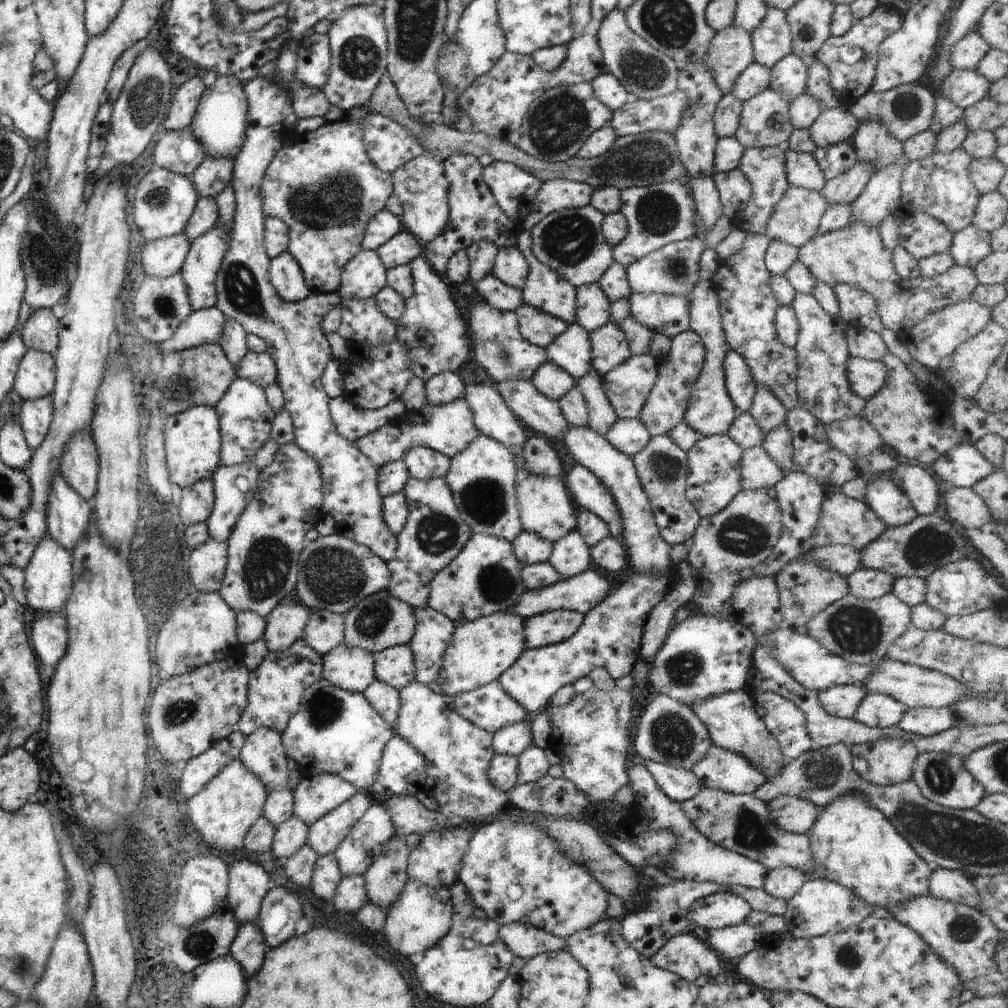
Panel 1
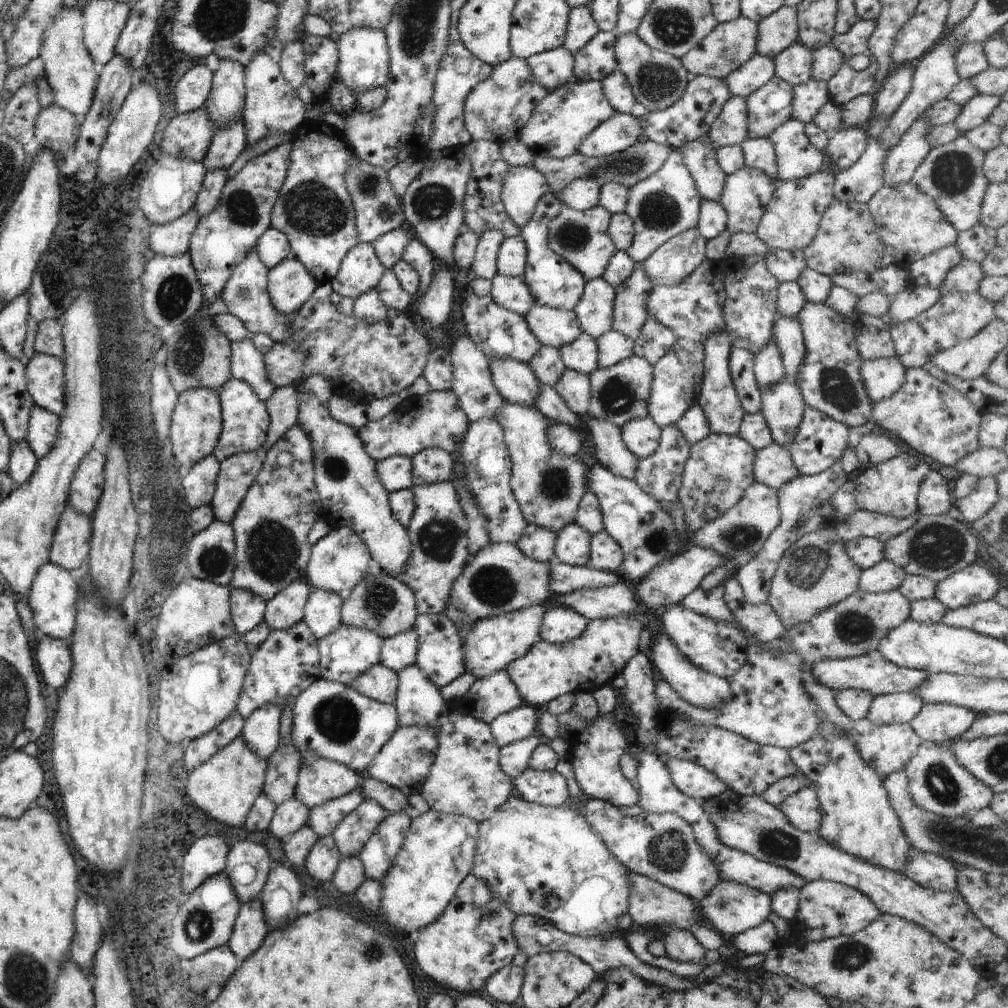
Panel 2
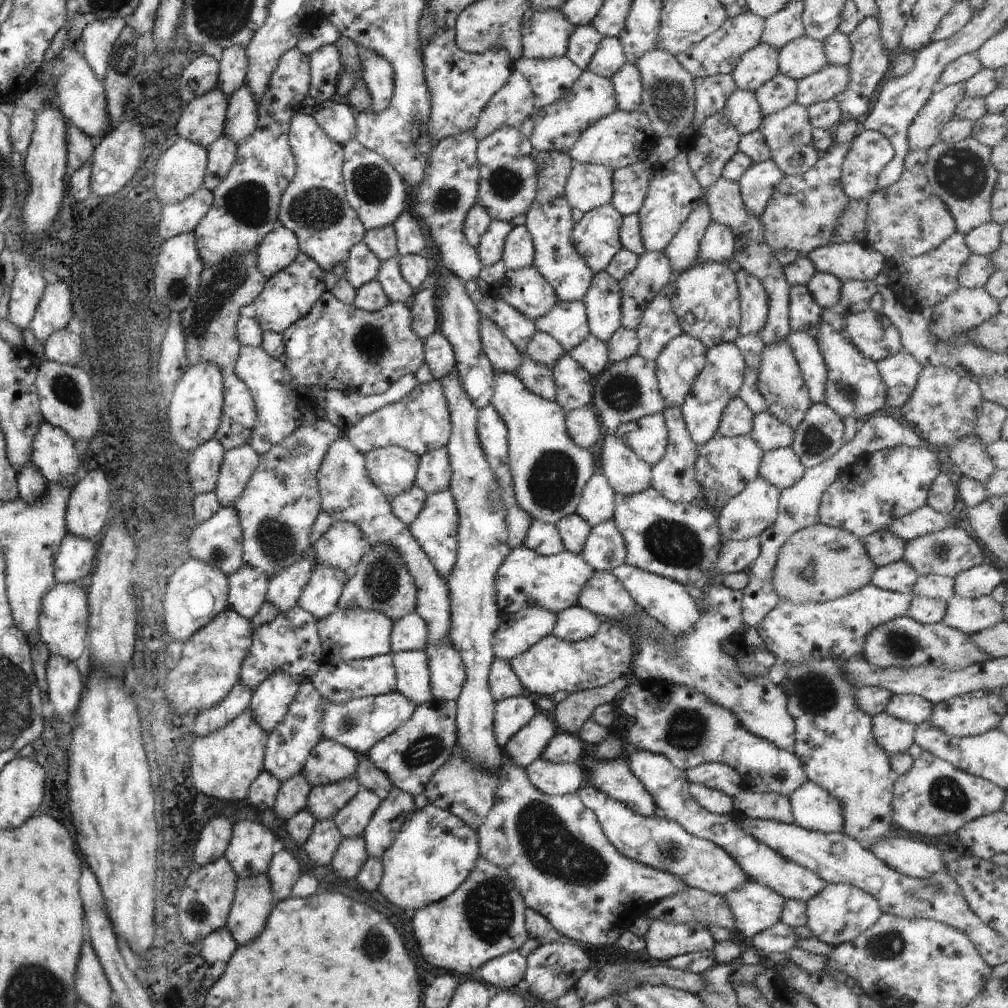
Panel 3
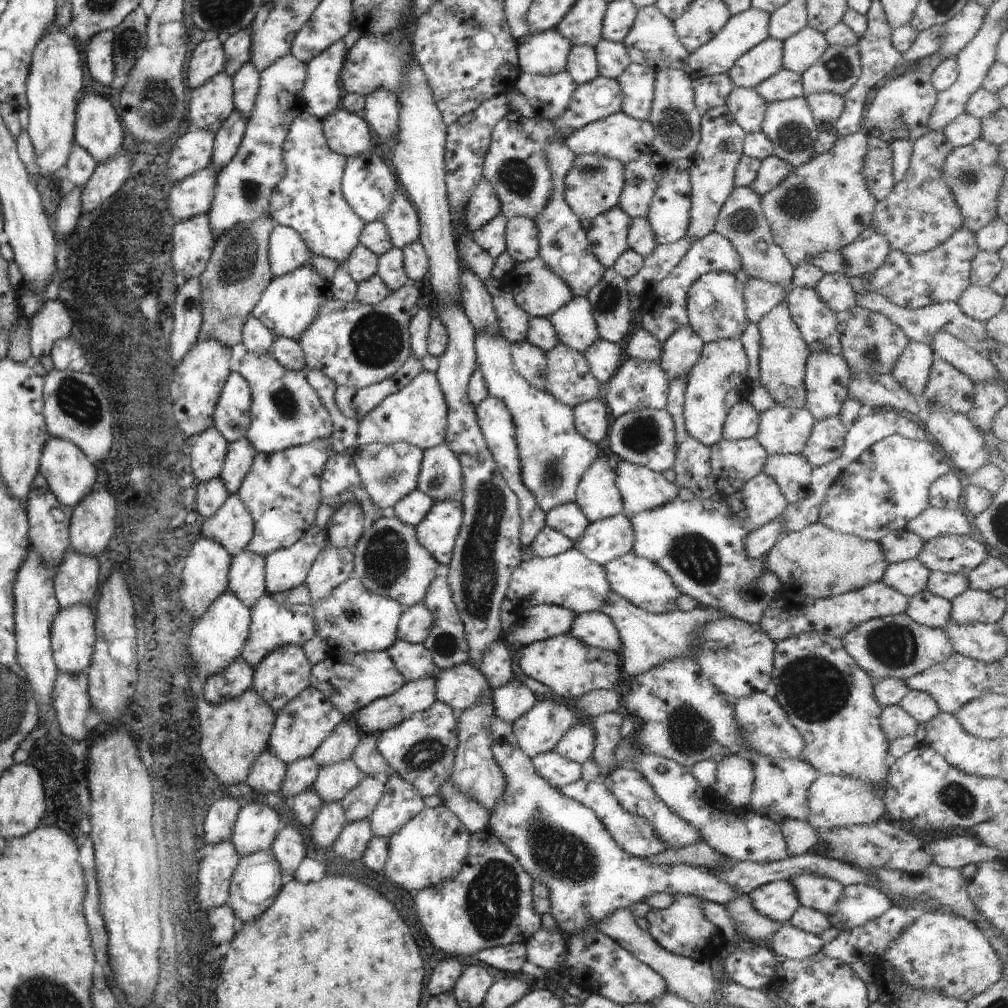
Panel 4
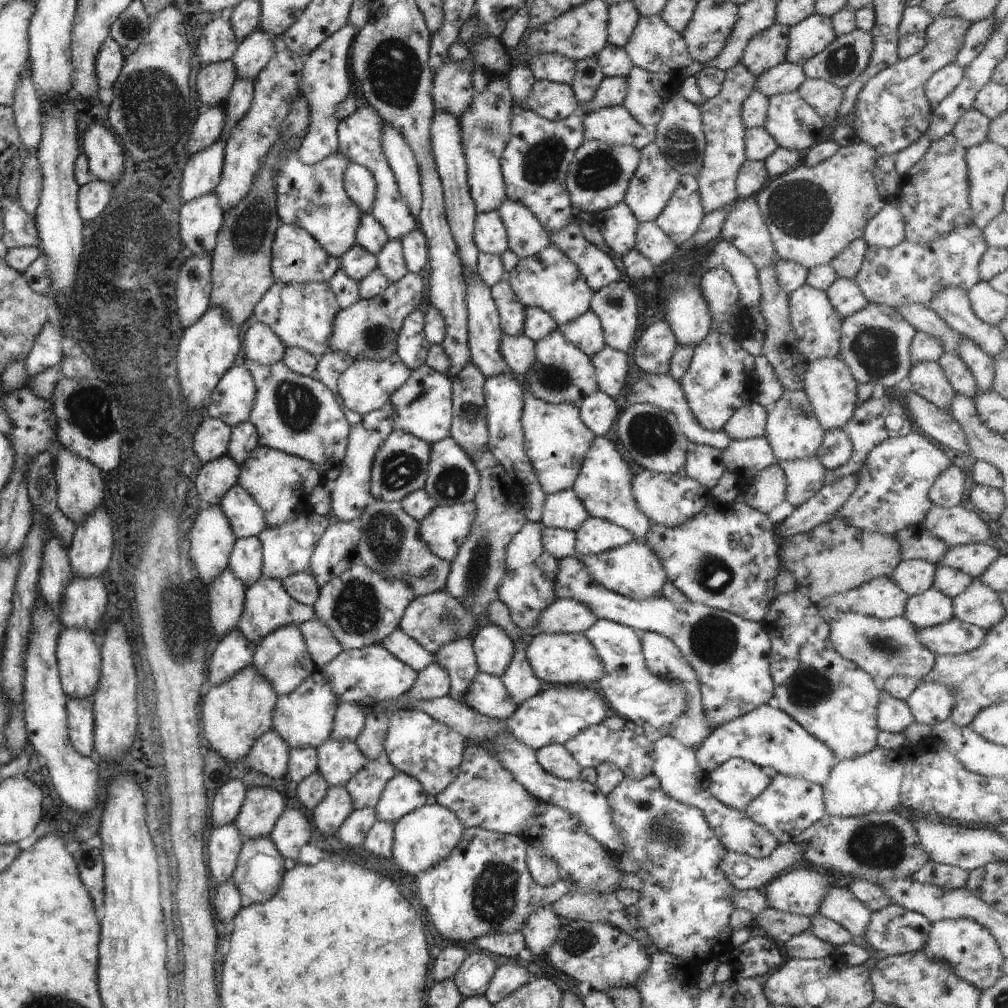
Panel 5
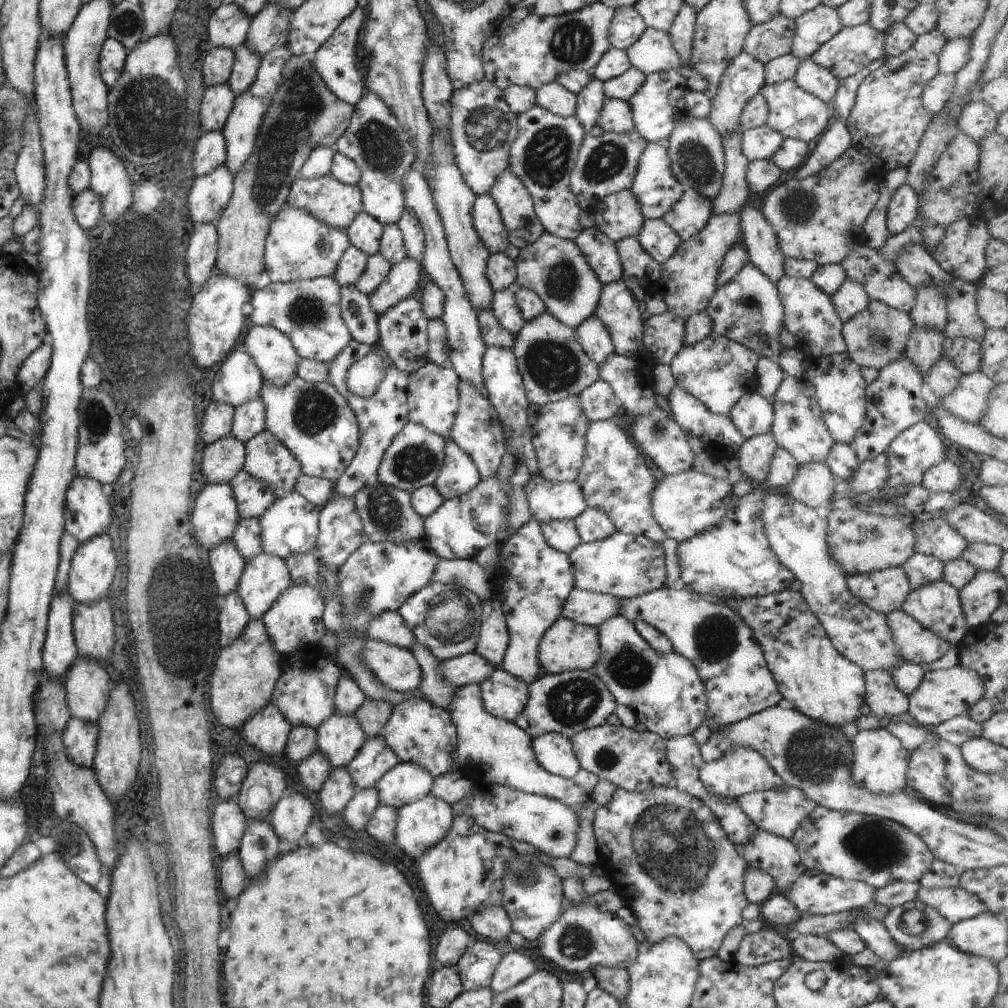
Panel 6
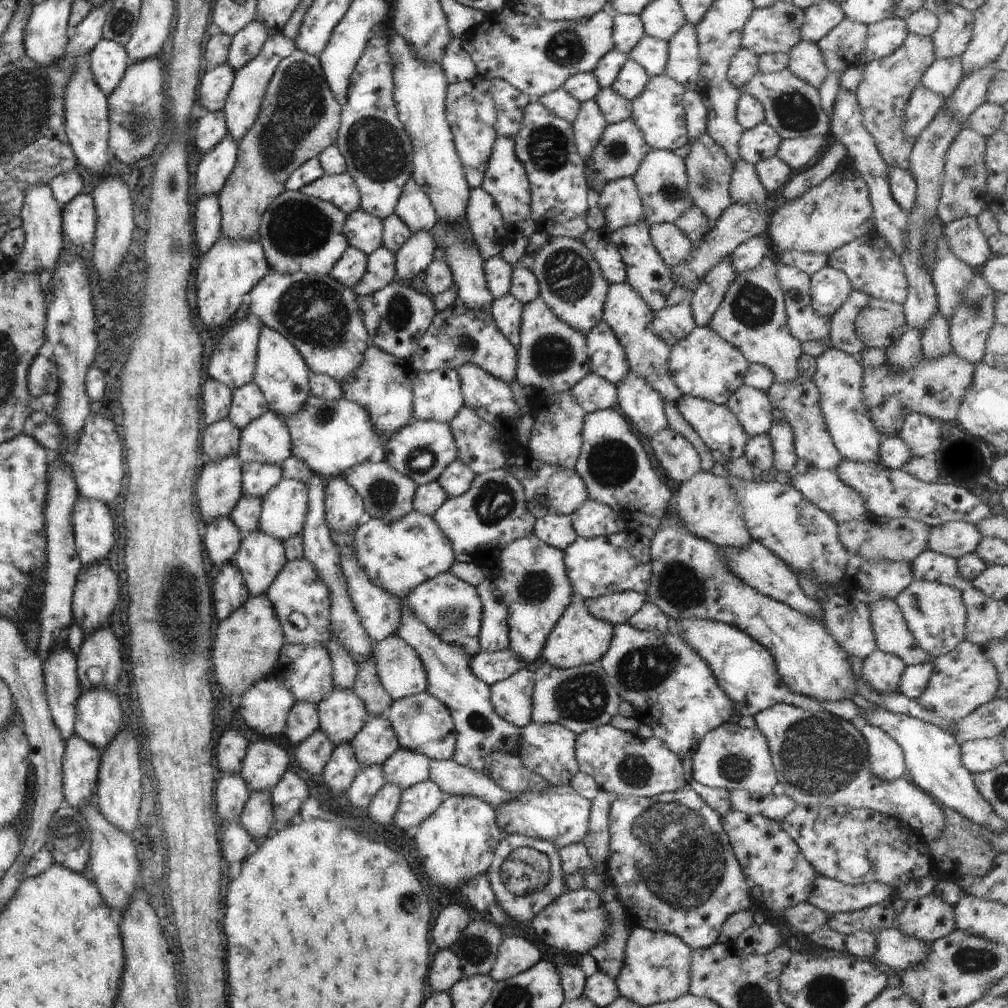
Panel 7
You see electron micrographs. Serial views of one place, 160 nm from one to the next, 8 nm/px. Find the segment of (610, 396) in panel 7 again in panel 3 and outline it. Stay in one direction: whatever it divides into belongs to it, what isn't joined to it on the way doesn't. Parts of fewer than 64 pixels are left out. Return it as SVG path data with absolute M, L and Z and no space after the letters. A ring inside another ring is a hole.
M590 405L566 411L564 415L564 425L573 444L589 449L591 444L595 444L602 438L604 431L600 426L598 416Z

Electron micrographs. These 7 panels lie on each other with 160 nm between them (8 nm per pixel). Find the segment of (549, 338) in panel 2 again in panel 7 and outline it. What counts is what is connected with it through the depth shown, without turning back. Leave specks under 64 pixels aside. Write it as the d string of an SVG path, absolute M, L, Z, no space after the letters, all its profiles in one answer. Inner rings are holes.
M604 321L583 334L590 372L615 387L623 382L629 371L623 348Z

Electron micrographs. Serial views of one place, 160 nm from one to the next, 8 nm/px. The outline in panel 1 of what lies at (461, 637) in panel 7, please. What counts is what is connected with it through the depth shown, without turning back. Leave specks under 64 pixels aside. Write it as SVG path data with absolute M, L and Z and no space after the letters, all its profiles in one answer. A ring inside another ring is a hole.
M407 645L389 647L375 653L373 659L373 676L398 691L415 682L414 666L410 648Z

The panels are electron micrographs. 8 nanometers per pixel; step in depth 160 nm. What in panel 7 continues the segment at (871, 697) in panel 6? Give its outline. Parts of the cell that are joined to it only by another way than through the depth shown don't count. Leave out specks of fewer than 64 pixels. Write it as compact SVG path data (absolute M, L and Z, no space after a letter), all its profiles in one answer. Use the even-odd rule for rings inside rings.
M876 649L863 660L861 677L869 688L875 688L875 692L894 692L904 666L903 660L897 656Z

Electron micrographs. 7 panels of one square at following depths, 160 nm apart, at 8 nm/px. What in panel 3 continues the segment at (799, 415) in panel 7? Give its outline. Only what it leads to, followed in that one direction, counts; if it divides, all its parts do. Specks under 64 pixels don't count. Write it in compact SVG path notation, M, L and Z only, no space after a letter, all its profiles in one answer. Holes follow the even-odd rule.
M766 410L754 415L751 424L751 430L748 435L763 451L772 451L790 446L793 429L779 422Z

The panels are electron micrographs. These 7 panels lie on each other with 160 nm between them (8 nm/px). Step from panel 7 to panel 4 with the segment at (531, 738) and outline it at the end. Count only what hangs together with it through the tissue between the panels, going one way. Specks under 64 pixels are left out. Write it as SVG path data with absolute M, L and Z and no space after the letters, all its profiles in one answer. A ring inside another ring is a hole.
M549 750L530 759L535 773L551 787L560 788L581 779L580 765Z

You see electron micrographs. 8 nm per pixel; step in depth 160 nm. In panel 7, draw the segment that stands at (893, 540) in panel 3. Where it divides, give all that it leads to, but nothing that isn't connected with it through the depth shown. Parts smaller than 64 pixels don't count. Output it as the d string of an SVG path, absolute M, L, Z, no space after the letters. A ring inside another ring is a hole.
M955 521L931 527L927 549L957 560L975 553L981 540L974 525Z

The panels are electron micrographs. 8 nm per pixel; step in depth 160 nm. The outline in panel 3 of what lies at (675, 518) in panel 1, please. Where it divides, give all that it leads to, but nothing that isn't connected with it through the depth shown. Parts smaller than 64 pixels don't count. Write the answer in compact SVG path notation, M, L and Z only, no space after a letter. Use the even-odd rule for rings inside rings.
M665 407L661 415L667 431L667 444L663 456L650 466L650 487L672 503L691 503L702 498L702 490L694 479L694 462L698 458L698 447L687 434L680 407Z

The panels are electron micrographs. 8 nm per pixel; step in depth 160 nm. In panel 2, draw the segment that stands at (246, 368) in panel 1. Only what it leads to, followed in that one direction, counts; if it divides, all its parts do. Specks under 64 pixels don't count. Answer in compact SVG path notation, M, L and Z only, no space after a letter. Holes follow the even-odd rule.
M329 283L318 284L309 298L288 316L292 332L284 343L273 343L271 350L262 355L263 368L267 380L275 387L286 387L307 376L324 376L332 385L334 394L341 395L352 403L367 404L382 399L407 388L422 374L430 353L430 346L424 334L417 330L413 318L407 311L390 313L381 322L366 325L355 320L352 315L343 316L330 304Z

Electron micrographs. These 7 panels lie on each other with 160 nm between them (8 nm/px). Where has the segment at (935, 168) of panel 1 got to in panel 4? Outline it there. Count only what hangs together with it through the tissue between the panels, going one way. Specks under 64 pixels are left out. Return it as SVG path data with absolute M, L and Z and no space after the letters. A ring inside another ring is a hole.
M977 139L967 146L953 147L951 154L945 156L941 178L953 194L953 200L963 220L962 227L969 232L975 233L996 218L998 192L1005 174L1006 171L999 163L997 146L982 139Z

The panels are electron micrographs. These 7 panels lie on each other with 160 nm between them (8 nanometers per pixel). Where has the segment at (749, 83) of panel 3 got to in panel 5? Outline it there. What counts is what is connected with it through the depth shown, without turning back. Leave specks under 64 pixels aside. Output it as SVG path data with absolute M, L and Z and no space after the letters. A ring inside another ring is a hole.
M773 23L767 30L752 36L743 49L739 63L755 78L781 64L785 61L788 28Z

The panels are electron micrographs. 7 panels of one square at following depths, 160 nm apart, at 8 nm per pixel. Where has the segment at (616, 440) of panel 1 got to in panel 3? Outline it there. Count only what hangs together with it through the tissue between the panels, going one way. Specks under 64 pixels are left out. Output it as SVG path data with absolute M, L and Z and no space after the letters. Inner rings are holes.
M660 413L620 424L613 434L649 466L657 463L665 452L667 431Z

